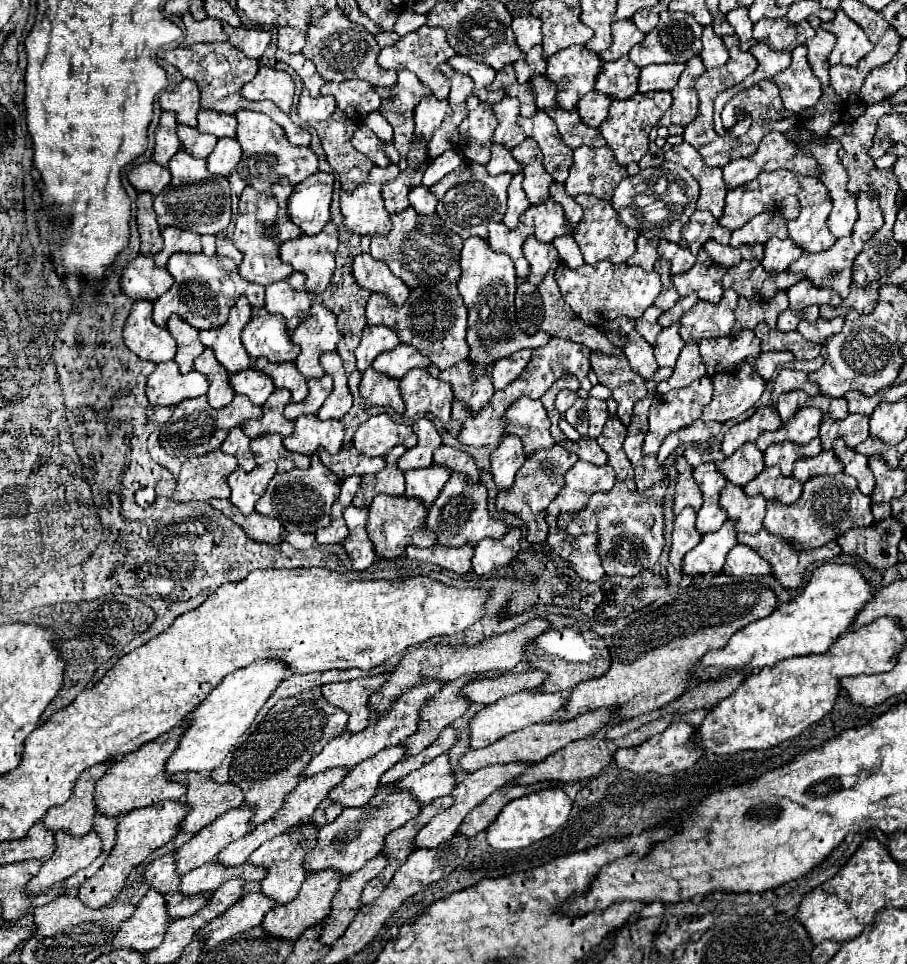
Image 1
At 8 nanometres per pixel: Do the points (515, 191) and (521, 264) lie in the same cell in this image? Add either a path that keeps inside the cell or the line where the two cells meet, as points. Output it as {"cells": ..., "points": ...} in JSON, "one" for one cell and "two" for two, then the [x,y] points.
{"cells":"two","points":[[503,221],[503,223],[508,228],[511,229],[516,228],[516,226],[518,226],[519,223]]}

